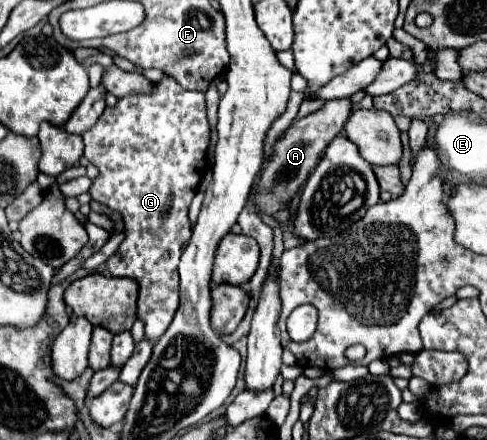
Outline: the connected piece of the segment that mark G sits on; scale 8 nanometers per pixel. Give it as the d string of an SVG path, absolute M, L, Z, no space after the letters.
M169 75L155 83L151 95L123 97L115 107L107 107L97 123L83 135L85 157L99 169L99 177L89 189L91 199L119 211L125 221L127 237L119 251L107 259L107 269L113 277L133 277L139 283L137 315L145 321L145 337L151 341L157 341L157 337L165 333L177 311L177 265L181 261L181 249L185 249L185 241L189 241L189 233L193 233L187 209L207 165L209 135L211 127L207 121L205 93L181 89Z

